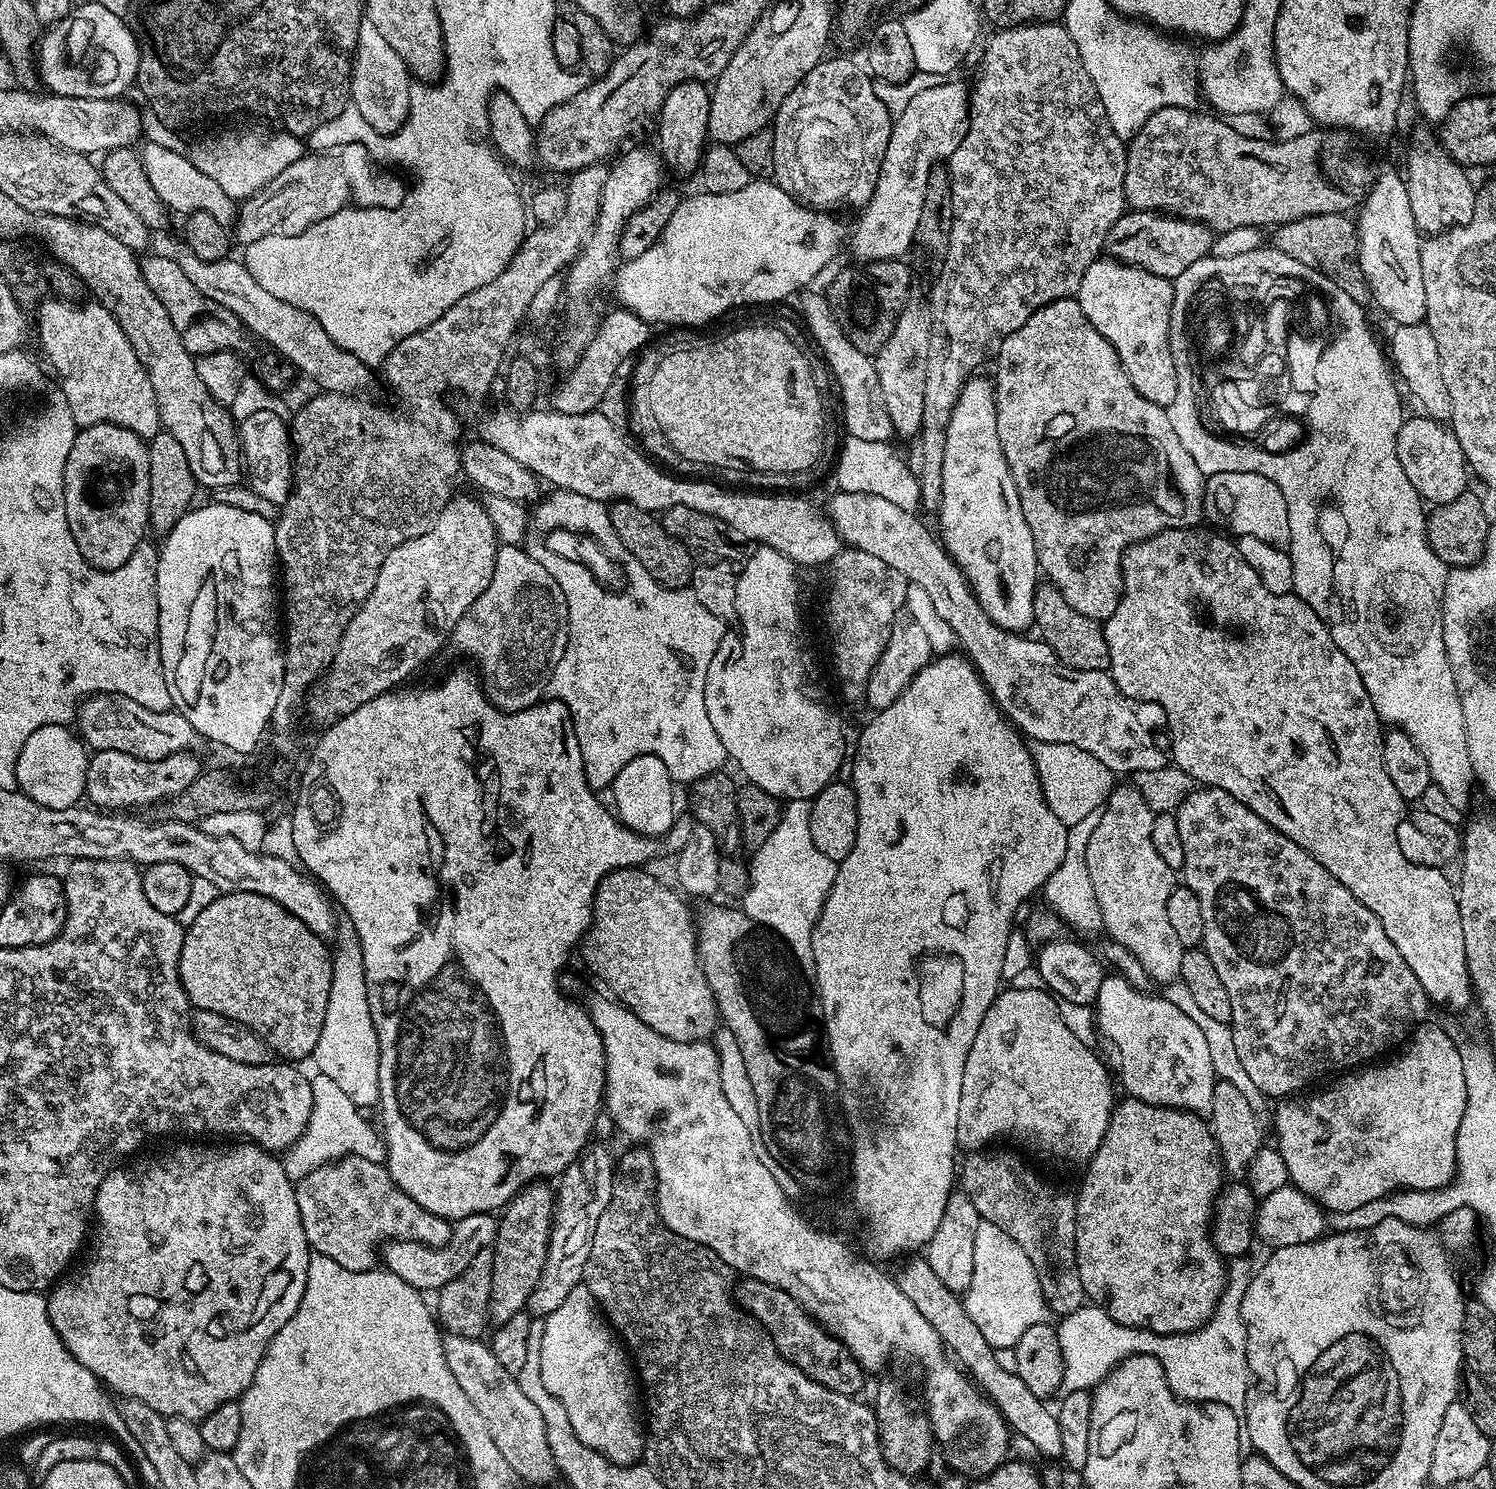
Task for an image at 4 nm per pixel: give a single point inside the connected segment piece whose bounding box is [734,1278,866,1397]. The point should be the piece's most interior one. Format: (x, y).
(799, 1338)

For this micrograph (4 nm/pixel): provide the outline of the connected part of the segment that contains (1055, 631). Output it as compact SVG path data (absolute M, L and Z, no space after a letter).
M1047 582L1037 583L1034 594L1034 628L1039 639L1043 640L1058 654L1066 666L1074 666L1078 670L1098 670L1103 672L1110 669L1110 646L1106 646L1103 623L1094 618L1086 618L1086 614L1078 614L1066 598Z

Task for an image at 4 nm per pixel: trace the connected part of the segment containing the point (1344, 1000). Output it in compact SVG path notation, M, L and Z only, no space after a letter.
M1207 786L1193 787L1190 795L1181 802L1176 809L1178 834L1182 837L1182 854L1184 867L1182 869L1183 887L1194 890L1198 894L1198 903L1202 905L1202 922L1204 923L1204 953L1214 962L1214 970L1218 970L1218 978L1222 978L1222 986L1226 986L1226 994L1230 994L1230 1010L1232 1011L1231 1028L1233 1030L1235 1049L1238 1050L1239 1061L1243 1069L1250 1076L1251 1081L1258 1086L1258 1090L1267 1098L1291 1098L1303 1093L1307 1084L1315 1082L1319 1076L1327 1072L1336 1071L1336 1074L1345 1070L1355 1069L1357 1066L1367 1065L1377 1058L1383 1057L1396 1043L1407 1041L1419 1024L1429 1019L1428 1008L1430 1001L1426 990L1422 990L1422 982L1414 978L1414 970L1406 966L1406 958L1398 954L1398 946L1390 942L1386 930L1382 930L1382 922L1322 866L1309 852L1302 850L1298 842L1286 838L1270 822L1266 822L1250 806L1238 802L1234 794L1226 794L1221 788Z

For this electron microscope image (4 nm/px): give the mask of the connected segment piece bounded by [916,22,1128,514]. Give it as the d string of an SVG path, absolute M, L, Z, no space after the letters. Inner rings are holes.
M1037 22L1035 24L1013 24L1011 28L1002 28L993 31L988 45L984 48L984 57L980 60L980 73L976 81L971 81L968 98L968 129L962 142L954 150L954 154L946 161L946 169L952 184L953 194L953 224L950 226L949 244L940 268L940 281L936 284L936 297L930 300L930 311L935 323L944 331L944 336L937 335L935 347L930 352L930 367L926 374L926 394L924 395L924 409L922 410L922 426L918 443L920 443L920 466L916 468L920 484L921 509L939 513L942 502L942 463L946 458L946 426L950 426L950 414L956 400L960 397L960 389L964 381L977 371L979 364L993 359L1000 351L1000 343L1030 314L1034 314L1042 306L1055 300L1067 300L1075 297L1078 286L1082 282L1082 274L1104 252L1106 234L1110 234L1110 226L1118 222L1118 218L1126 211L1124 199L1124 179L1126 178L1126 162L1128 154L1125 141L1114 134L1108 121L1106 110L1102 106L1102 98L1098 98L1098 90L1086 74L1086 66L1082 66L1082 54L1078 46L1074 46L1074 38L1064 29L1060 22Z

